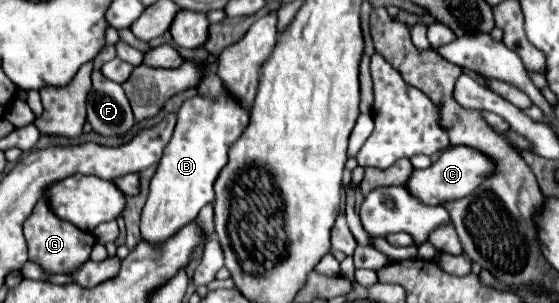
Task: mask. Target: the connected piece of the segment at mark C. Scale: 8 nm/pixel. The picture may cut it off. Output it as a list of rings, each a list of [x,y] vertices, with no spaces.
[[[449,146],[429,168],[415,170],[405,182],[405,188],[425,206],[443,206],[451,200],[459,200],[471,194],[481,184],[481,180],[489,176],[489,168],[493,168],[493,162],[487,156],[481,156],[481,152],[465,146]]]

